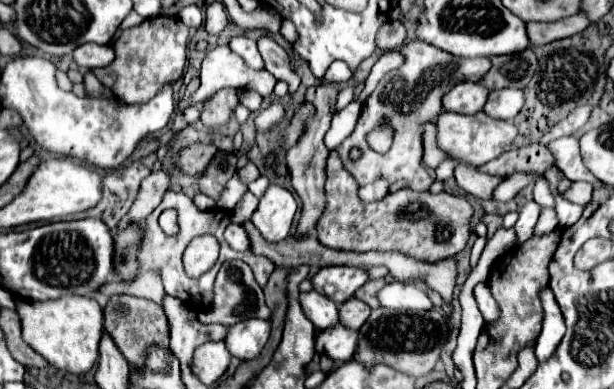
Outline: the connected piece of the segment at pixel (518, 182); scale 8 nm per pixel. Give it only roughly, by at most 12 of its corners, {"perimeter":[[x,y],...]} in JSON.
{"perimeter":[[514,173],[494,190],[493,199],[507,202],[535,182],[533,174]]}

